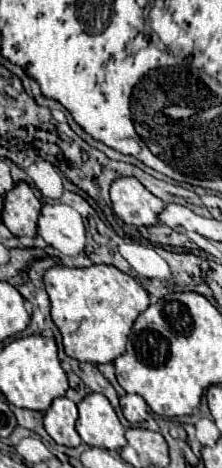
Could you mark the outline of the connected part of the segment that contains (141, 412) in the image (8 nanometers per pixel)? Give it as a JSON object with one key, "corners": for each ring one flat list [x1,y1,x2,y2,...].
{"corners":[[124,395,124,397,120,397,120,407,122,407,124,417,132,425,138,425,138,423,148,419,148,405,140,395]]}

